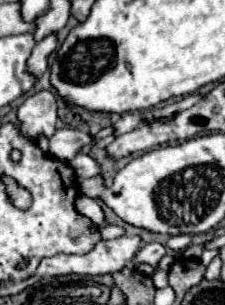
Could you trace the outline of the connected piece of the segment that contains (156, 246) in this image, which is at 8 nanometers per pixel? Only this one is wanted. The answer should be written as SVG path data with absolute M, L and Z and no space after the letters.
M147 243L143 245L143 249L139 249L139 253L135 255L135 263L149 263L153 267L157 267L159 259L165 255L165 247L161 243Z

